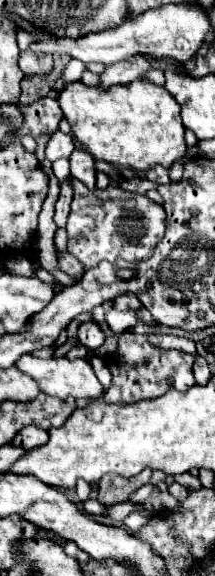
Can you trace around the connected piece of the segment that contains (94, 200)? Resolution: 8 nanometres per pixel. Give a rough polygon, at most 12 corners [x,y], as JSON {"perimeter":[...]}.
{"perimeter":[[118,186],[74,188],[68,252],[88,266],[140,262],[166,212]]}

